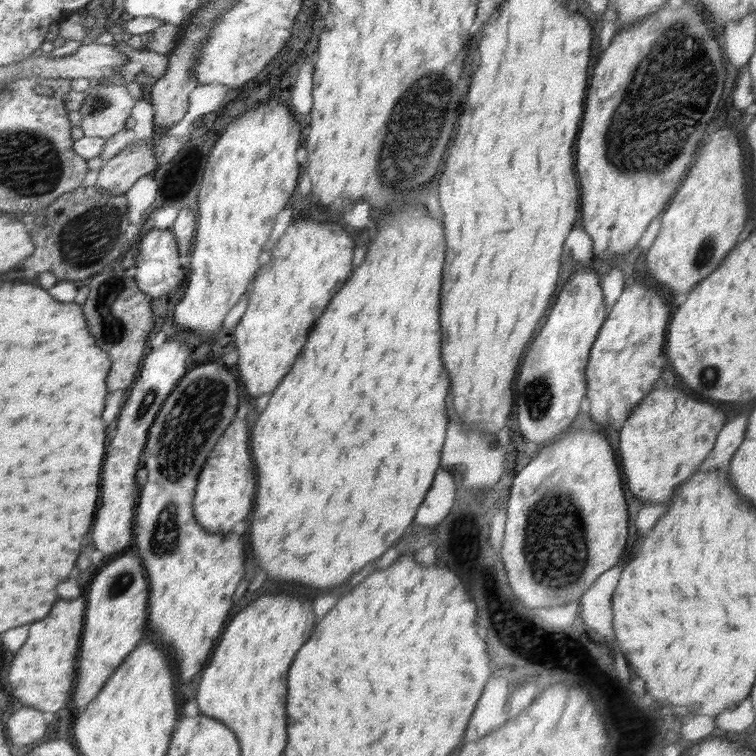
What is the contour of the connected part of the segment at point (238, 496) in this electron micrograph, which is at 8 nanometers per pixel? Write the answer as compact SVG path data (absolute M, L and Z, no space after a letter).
M242 409L233 418L228 432L218 440L216 448L210 452L206 466L200 472L196 496L193 498L193 511L196 522L208 532L230 533L232 528L251 514L252 500L257 486L257 470L248 454L248 425Z

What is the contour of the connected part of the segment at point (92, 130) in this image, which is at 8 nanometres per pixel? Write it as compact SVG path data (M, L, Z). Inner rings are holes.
M82 78L76 80L76 92L90 90L92 93L84 99L80 114L84 136L100 137L106 140L125 129L126 120L137 101L128 94L123 84L114 86L109 81L93 82Z

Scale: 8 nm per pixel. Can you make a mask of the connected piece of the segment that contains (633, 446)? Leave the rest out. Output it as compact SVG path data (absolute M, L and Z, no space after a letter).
M664 388L664 390L652 390L648 398L644 400L630 413L620 431L620 458L622 458L622 470L626 476L626 488L634 500L646 503L659 504L661 509L670 502L678 488L688 480L698 466L707 459L714 448L718 433L726 422L726 414L706 402L696 402L692 396L684 394L684 390L678 388Z

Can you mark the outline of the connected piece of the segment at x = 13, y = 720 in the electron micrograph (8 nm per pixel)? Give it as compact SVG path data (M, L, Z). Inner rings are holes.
M20 708L8 718L9 739L18 746L26 746L42 738L46 732L44 716L46 716L45 712L40 709Z

